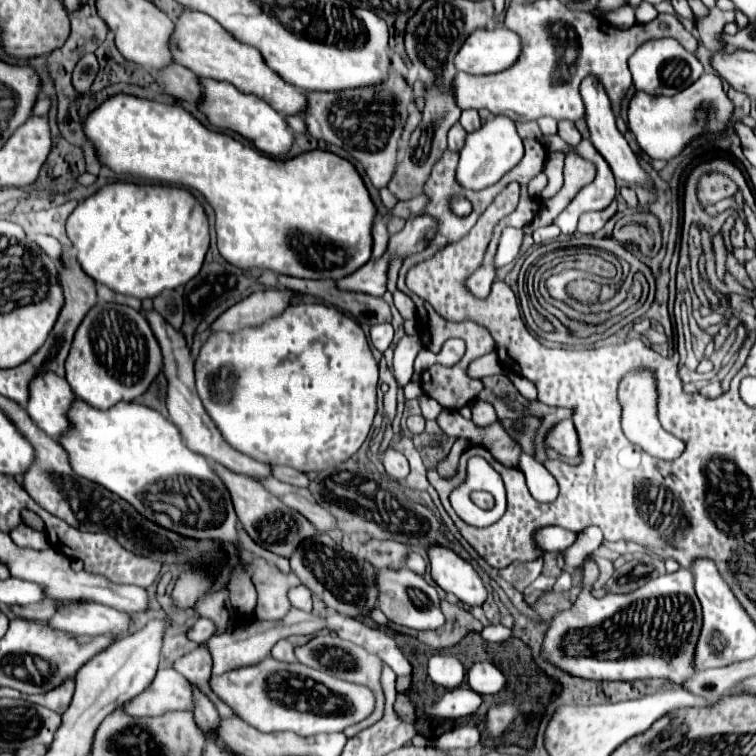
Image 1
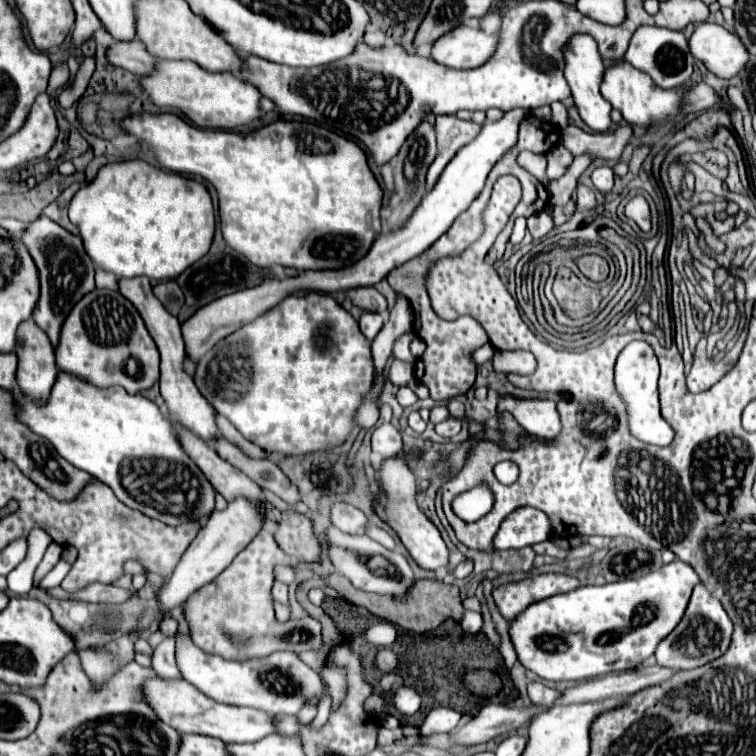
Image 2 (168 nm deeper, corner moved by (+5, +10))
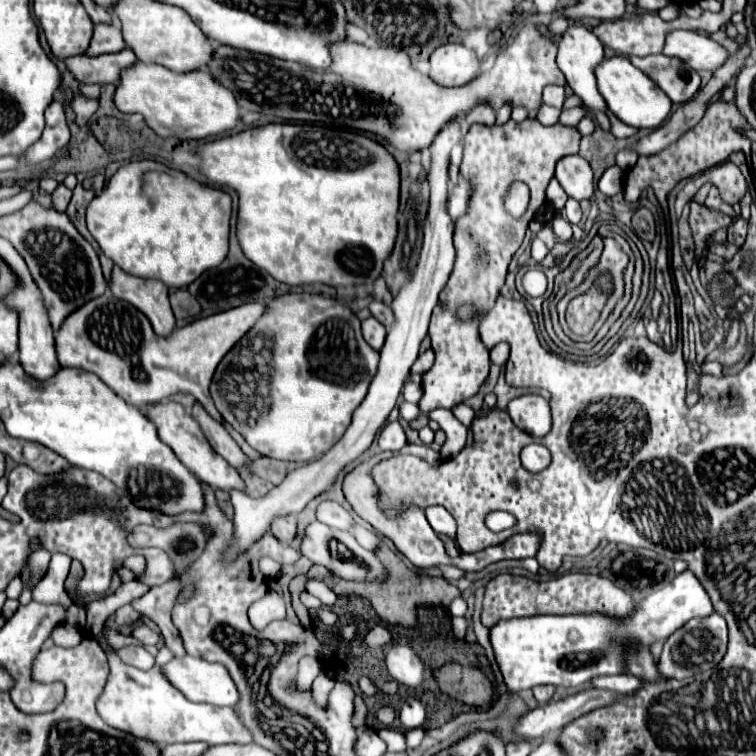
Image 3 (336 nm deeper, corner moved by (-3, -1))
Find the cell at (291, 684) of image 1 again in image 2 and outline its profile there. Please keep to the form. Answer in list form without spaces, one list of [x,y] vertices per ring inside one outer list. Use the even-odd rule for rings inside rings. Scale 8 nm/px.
[[[176,634],[176,666],[180,668],[180,676],[184,680],[188,680],[194,688],[198,688],[204,696],[222,702],[222,704],[234,704],[234,706],[252,706],[258,710],[264,710],[272,716],[278,714],[298,714],[302,704],[306,700],[310,700],[312,696],[316,700],[322,698],[322,682],[318,678],[318,674],[308,668],[296,652],[274,652],[266,658],[256,658],[256,660],[246,660],[246,662],[234,662],[234,660],[224,660],[222,656],[214,656],[214,654],[206,654],[204,650],[200,650],[186,634]]]

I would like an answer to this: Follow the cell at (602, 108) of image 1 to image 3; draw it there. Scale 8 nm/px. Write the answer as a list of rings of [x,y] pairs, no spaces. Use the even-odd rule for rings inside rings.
[[[570,25],[568,31],[562,35],[560,39],[560,47],[558,47],[558,57],[556,57],[556,63],[558,63],[558,69],[564,73],[570,89],[574,91],[574,95],[578,95],[584,103],[586,109],[590,111],[600,111],[600,113],[606,113],[608,111],[608,105],[604,101],[604,97],[600,95],[598,91],[598,85],[596,85],[596,67],[604,61],[604,47],[600,43],[600,39],[596,39],[596,35],[592,35],[592,31],[588,31],[586,27],[576,27],[576,25]]]

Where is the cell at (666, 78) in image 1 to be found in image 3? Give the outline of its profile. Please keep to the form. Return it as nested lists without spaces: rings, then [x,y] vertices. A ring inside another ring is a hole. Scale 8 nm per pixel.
[[[658,53],[648,57],[630,57],[630,61],[648,75],[672,99],[672,103],[686,103],[700,89],[700,75],[678,57]]]

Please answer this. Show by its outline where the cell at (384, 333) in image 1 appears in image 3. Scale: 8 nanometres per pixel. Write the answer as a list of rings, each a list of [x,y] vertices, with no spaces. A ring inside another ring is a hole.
[[[368,317],[362,321],[362,333],[364,333],[364,339],[376,349],[380,351],[380,347],[384,345],[384,339],[386,339],[386,329],[380,321],[376,321],[374,317]]]

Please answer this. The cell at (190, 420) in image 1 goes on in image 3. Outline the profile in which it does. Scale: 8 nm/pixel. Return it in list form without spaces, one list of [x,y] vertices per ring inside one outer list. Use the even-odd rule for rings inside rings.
[[[114,265],[110,289],[114,297],[128,301],[136,309],[140,309],[150,319],[154,333],[158,337],[168,337],[174,331],[176,319],[170,309],[168,289],[164,283],[156,279],[140,279],[140,277],[128,275]]]

